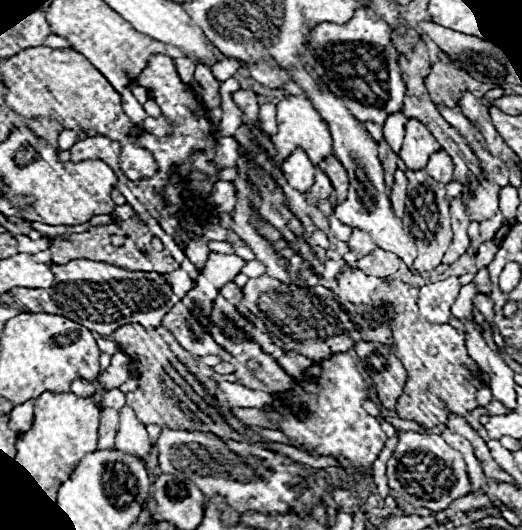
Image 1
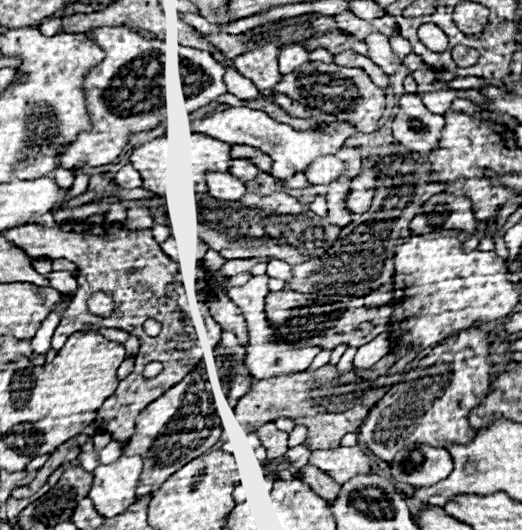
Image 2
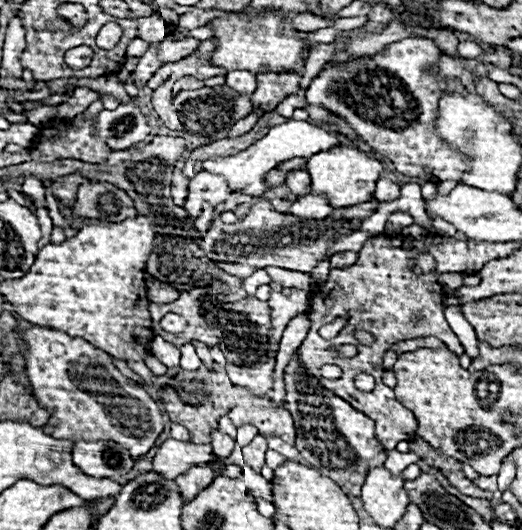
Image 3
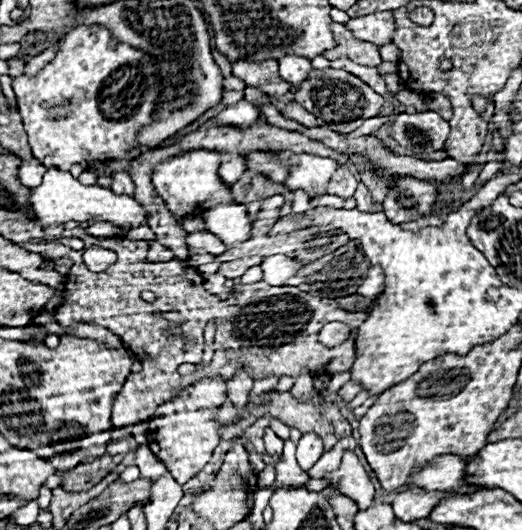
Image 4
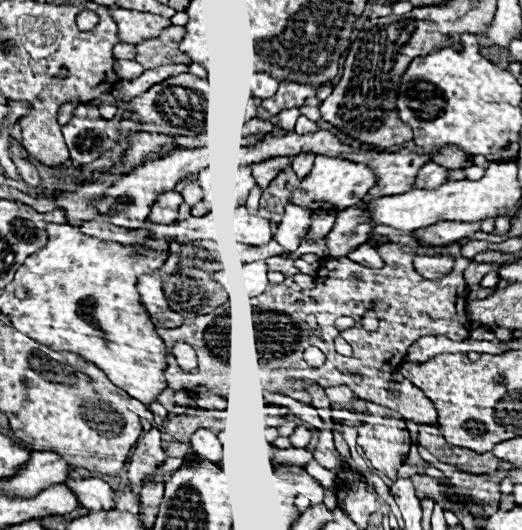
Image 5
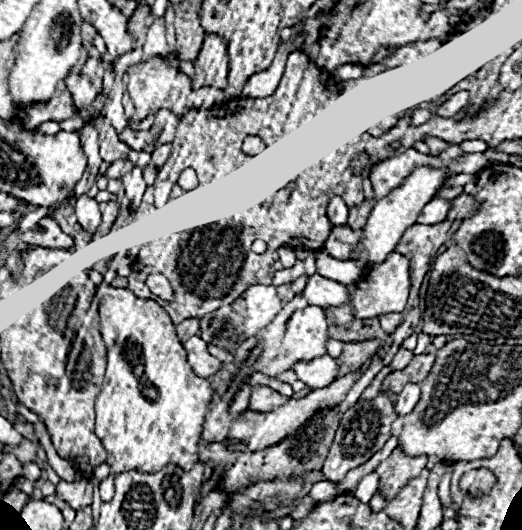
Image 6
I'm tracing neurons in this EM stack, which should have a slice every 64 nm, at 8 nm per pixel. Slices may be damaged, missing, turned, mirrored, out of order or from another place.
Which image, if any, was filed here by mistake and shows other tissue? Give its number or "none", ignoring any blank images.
none

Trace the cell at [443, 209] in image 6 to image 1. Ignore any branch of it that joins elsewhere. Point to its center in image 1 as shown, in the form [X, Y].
[267, 122]

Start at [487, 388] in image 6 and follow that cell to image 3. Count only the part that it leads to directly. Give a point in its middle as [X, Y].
[258, 40]

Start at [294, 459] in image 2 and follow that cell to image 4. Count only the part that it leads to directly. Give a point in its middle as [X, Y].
[312, 446]

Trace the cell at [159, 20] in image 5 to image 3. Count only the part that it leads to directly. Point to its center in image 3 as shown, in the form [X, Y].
[153, 29]

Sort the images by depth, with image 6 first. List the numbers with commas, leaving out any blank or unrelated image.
6, 5, 4, 3, 2, 1

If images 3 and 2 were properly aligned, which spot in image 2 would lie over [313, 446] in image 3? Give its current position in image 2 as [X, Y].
[199, 434]

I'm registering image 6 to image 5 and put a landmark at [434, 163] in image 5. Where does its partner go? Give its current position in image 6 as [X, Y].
[441, 217]

